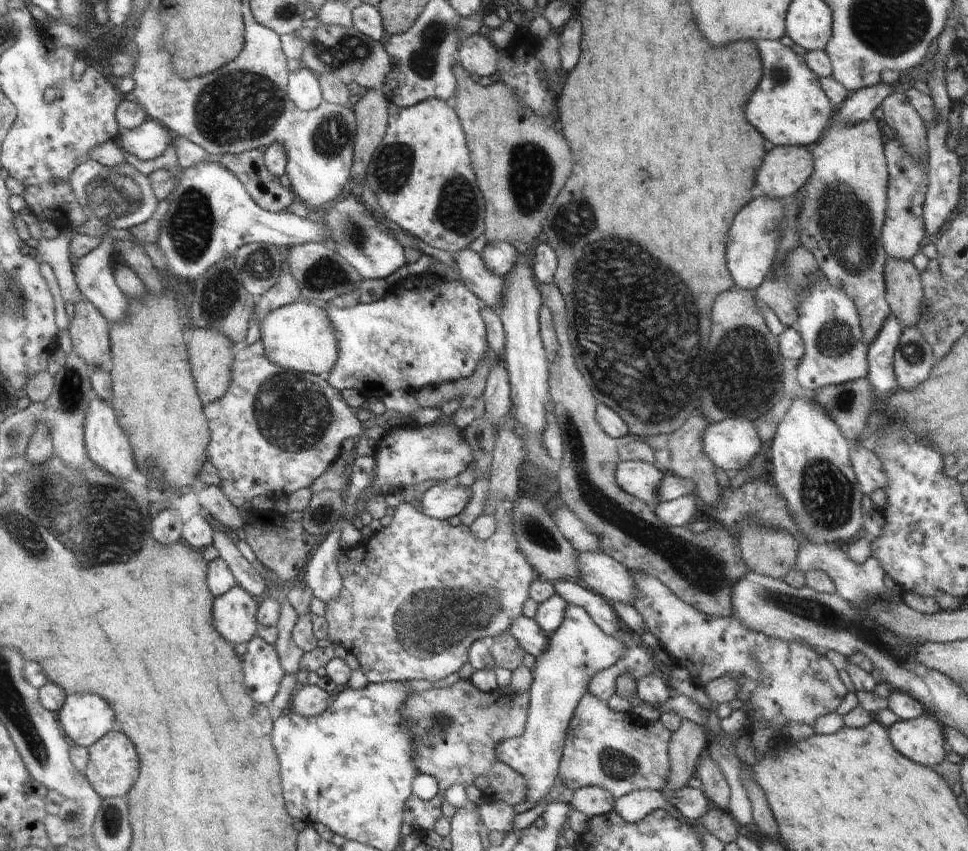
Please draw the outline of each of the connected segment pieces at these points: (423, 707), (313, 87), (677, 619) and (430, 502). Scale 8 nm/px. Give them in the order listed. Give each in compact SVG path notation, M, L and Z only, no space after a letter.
M466 679L448 687L432 687L409 695L405 715L409 718L413 739L419 746L417 769L437 780L438 794L429 801L412 794L407 801L404 822L423 835L432 832L438 819L444 816L440 807L445 799L444 792L452 784L472 785L478 776L486 776L490 780L488 789L484 791L486 800L504 801L511 805L525 802L525 778L507 763L498 760L498 746L502 741L525 733L529 706L529 693L519 695L498 690L485 693Z
M306 66L292 71L287 91L291 101L303 111L315 109L324 99L319 77Z
M629 571L635 584L635 599L633 606L642 616L648 630L656 636L662 648L673 660L673 665L688 670L692 682L702 687L712 679L721 676L731 676L739 684L737 699L747 700L742 708L753 724L757 720L768 720L770 726L781 730L787 722L796 722L813 726L816 718L836 711L844 700L847 690L838 677L838 670L826 655L820 650L814 650L810 645L775 639L765 634L751 631L736 618L713 617L698 612L693 606L680 600L663 582L655 576Z
M454 477L428 488L422 494L422 499L418 500L423 513L441 521L459 516L470 504L470 497L466 486L460 486L457 481L458 478Z

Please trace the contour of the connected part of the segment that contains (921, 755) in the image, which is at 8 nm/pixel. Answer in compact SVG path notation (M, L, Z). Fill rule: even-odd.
M922 713L907 721L896 721L887 729L894 748L906 758L934 768L945 760L943 727L933 716Z

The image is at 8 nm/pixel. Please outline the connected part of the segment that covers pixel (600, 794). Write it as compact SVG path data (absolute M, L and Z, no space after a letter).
M585 786L576 789L568 805L571 810L579 810L590 819L610 812L615 805L615 798L610 791L597 786Z

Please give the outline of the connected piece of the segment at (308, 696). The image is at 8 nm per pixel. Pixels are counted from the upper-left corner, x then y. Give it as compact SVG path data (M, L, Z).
M301 685L291 700L292 712L303 717L318 717L332 704L332 696L318 685Z

